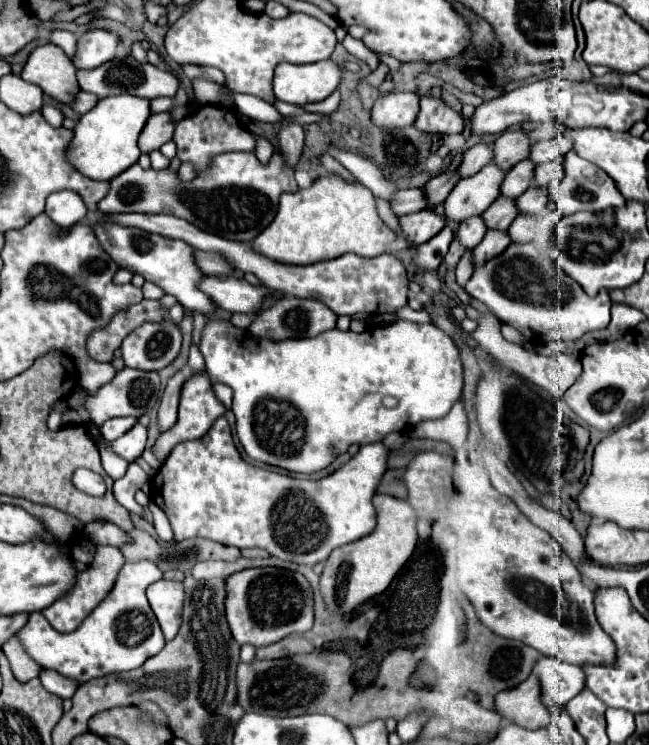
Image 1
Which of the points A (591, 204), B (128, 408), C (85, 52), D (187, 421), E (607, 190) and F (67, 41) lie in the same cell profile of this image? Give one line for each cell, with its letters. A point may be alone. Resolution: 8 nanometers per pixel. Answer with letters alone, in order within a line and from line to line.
A E
B
C
D
F

